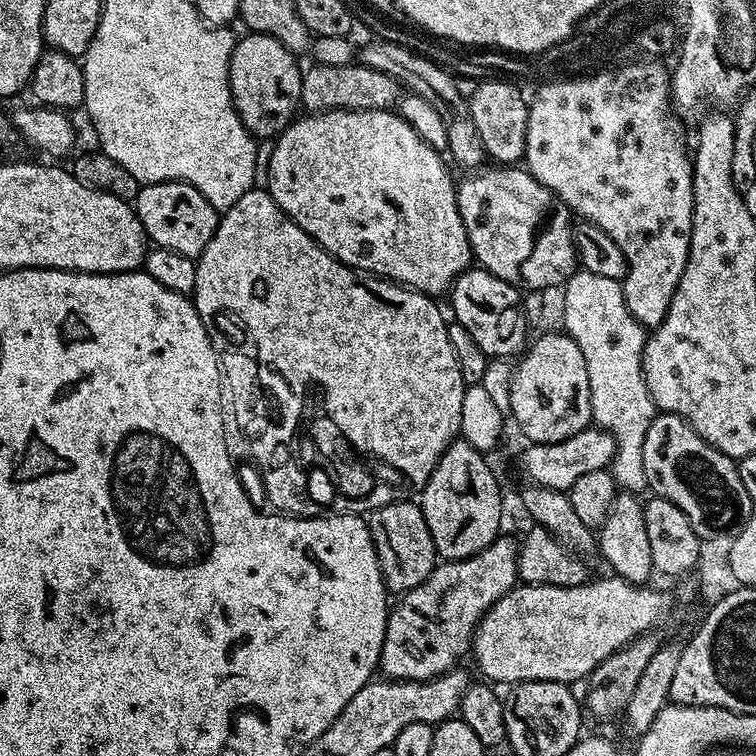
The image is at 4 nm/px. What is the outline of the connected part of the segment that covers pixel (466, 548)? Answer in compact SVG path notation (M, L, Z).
M464 439L453 440L452 445L444 451L436 468L430 474L426 486L419 489L418 503L426 518L426 526L430 530L430 538L434 542L437 553L444 560L465 560L490 546L496 537L501 535L500 528L500 484L487 464L485 453L470 446Z

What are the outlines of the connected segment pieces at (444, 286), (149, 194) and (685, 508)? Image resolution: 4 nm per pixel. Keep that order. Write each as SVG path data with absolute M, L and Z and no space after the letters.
M339 108L336 112L304 114L293 119L286 131L275 137L273 144L276 145L273 146L272 157L268 160L266 191L274 198L274 202L279 208L290 217L293 224L301 228L308 237L326 249L330 255L347 264L349 268L402 284L405 288L415 288L425 296L436 298L439 297L439 292L447 293L451 289L452 283L463 272L468 271L473 263L474 257L466 234L466 226L462 226L462 214L458 214L457 181L452 180L451 174L448 173L449 165L446 163L445 157L441 153L435 152L426 142L422 142L420 135L402 119L397 111Z
M180 180L143 185L136 196L134 207L151 243L183 256L200 257L216 229L218 210L210 206L210 202L206 202L206 198L202 198L194 186L183 184Z
M660 412L652 419L650 430L646 430L646 442L642 442L642 466L646 466L648 488L655 495L674 502L674 506L686 514L690 526L694 526L694 534L698 534L702 542L731 537L740 532L754 514L754 501L746 494L746 486L742 486L737 461L704 441L681 416Z

